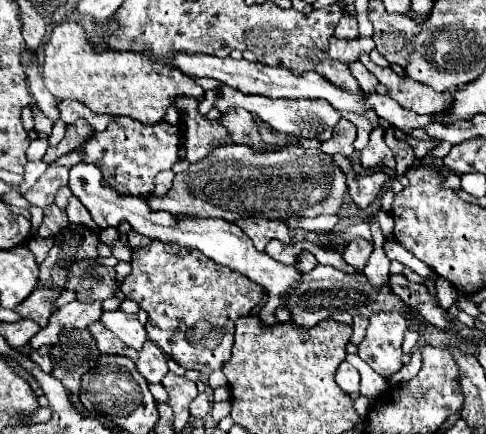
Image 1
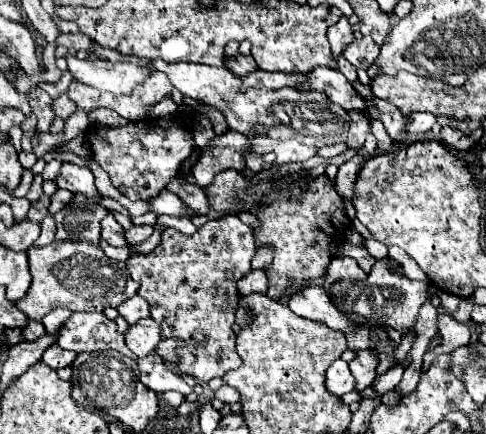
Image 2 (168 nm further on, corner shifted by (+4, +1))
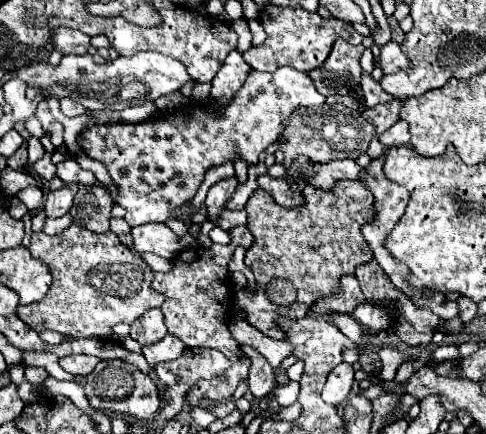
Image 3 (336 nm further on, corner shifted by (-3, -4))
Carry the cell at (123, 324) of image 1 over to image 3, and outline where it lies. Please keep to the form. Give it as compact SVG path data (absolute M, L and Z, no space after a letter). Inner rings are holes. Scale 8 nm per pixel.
M166 334L156 346L144 346L142 352L150 366L156 366L160 362L172 362L184 354L184 342L172 334Z

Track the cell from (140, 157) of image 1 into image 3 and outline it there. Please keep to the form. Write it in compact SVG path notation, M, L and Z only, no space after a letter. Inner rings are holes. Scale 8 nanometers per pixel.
M282 66L274 74L250 72L232 102L220 112L198 108L182 108L168 116L154 116L146 122L98 124L88 120L78 134L78 146L92 160L100 160L120 190L118 204L126 208L126 222L142 226L150 222L166 222L172 212L188 206L204 182L206 170L240 156L248 166L258 164L264 148L274 144L288 118L302 106L322 106L326 98L316 92L308 74Z

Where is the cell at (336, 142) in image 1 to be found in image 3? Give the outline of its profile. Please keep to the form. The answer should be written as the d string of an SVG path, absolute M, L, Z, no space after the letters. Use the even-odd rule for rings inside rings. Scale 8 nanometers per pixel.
M393 99L387 104L379 104L376 108L368 108L364 112L364 118L368 118L368 122L372 122L376 126L376 130L380 130L380 134L382 134L394 122L400 120L402 104L404 104L402 99Z

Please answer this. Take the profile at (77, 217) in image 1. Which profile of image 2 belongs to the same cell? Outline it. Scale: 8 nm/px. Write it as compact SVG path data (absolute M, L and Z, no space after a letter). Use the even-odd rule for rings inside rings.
M57 189L57 191L51 195L51 207L49 207L49 213L55 215L57 211L65 209L71 201L73 201L73 193L69 193L69 191L65 191L65 189Z

